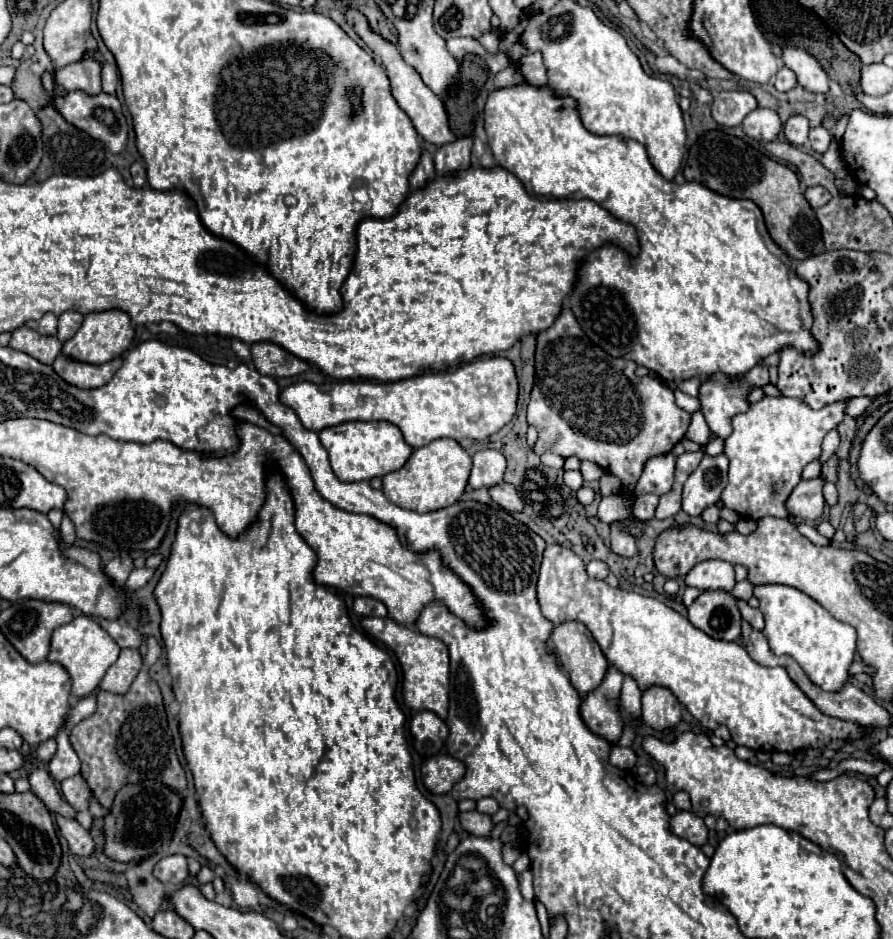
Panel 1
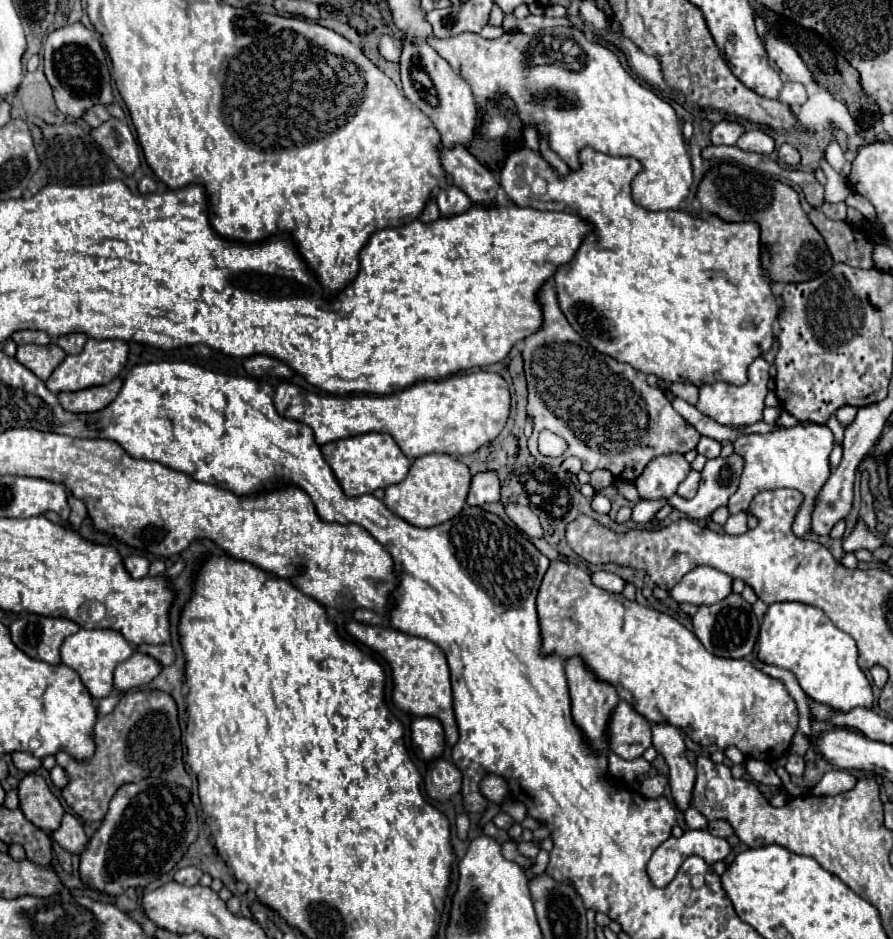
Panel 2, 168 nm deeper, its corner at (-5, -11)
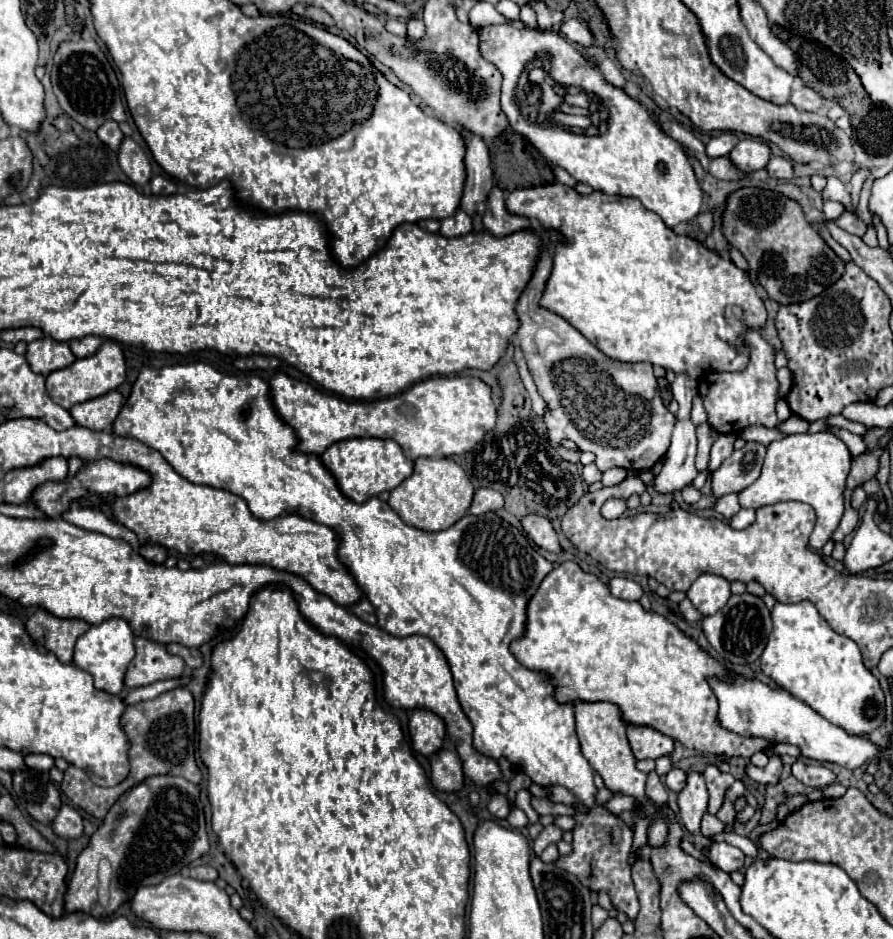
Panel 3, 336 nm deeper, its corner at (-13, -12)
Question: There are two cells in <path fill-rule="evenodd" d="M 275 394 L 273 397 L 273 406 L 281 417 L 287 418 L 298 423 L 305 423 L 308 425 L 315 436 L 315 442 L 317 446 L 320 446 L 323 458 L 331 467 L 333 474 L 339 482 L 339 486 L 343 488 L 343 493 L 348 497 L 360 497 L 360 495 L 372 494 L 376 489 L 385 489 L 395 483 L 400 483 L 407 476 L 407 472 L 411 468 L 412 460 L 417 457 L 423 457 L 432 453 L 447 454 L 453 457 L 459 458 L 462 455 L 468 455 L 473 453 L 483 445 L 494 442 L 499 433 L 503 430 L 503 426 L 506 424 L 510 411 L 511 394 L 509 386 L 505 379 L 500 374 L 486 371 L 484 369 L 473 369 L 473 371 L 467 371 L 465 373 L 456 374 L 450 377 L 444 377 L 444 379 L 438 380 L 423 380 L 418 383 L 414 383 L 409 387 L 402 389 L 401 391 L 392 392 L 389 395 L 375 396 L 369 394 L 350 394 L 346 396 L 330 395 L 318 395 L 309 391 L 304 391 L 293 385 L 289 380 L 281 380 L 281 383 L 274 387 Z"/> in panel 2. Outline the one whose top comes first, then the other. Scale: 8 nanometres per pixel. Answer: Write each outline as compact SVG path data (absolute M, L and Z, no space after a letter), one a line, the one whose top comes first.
M473 369L444 379L423 380L389 395L350 394L346 396L318 395L304 391L289 380L281 380L274 387L273 406L281 417L308 425L315 436L317 446L332 443L346 437L377 432L391 435L401 452L409 460L432 453L447 454L459 458L473 453L483 445L494 442L506 424L510 411L509 386L500 374L484 369Z
M365 433L346 437L320 446L323 458L348 497L372 494L376 489L385 489L400 483L407 476L412 460L405 457L393 437L385 433Z

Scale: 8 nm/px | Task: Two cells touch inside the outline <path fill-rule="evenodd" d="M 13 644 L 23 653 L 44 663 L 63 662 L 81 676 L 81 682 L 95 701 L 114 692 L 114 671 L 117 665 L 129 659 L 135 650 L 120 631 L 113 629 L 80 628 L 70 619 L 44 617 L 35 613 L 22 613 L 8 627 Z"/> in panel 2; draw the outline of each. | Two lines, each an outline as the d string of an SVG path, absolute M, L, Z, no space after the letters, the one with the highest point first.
M22 613L8 627L13 644L23 653L44 663L61 663L60 648L63 641L79 631L80 626L70 619L44 617L35 613Z
M79 628L77 633L63 641L60 657L61 662L79 673L83 685L94 700L98 701L114 692L114 671L117 665L133 655L134 650L134 646L127 642L120 631Z

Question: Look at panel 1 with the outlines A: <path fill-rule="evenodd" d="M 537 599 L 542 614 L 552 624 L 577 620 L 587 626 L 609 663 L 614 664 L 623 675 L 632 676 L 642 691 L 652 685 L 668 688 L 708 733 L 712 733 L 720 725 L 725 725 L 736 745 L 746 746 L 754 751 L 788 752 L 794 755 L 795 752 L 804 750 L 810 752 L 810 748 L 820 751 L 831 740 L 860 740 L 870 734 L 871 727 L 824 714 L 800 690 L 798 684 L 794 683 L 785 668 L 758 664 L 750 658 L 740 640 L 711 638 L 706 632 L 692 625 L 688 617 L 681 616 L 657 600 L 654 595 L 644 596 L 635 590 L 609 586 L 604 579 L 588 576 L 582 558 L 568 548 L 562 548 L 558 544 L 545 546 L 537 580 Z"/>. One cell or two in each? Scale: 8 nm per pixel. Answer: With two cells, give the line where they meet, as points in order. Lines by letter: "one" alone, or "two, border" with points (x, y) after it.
A: one

